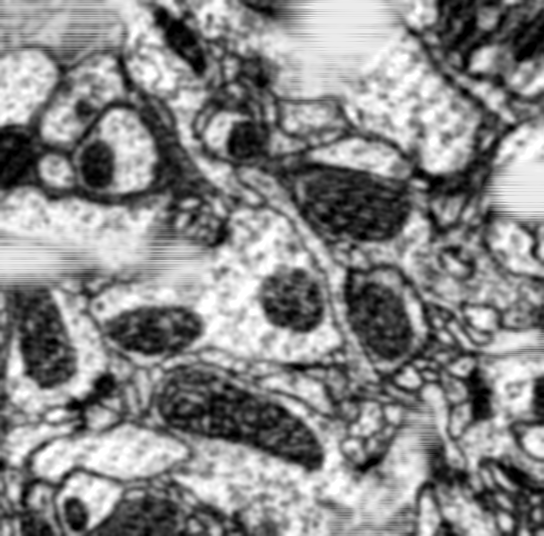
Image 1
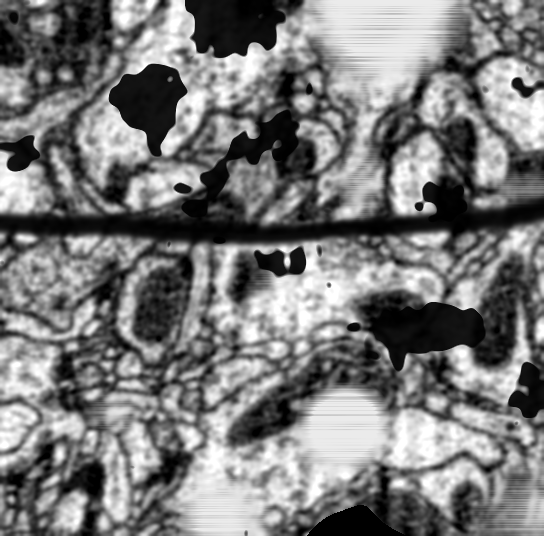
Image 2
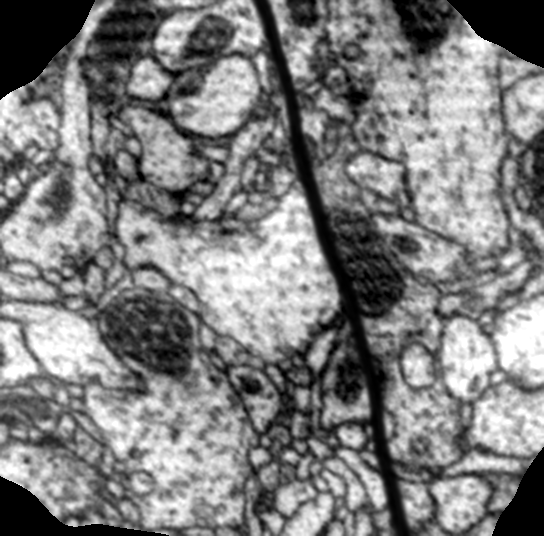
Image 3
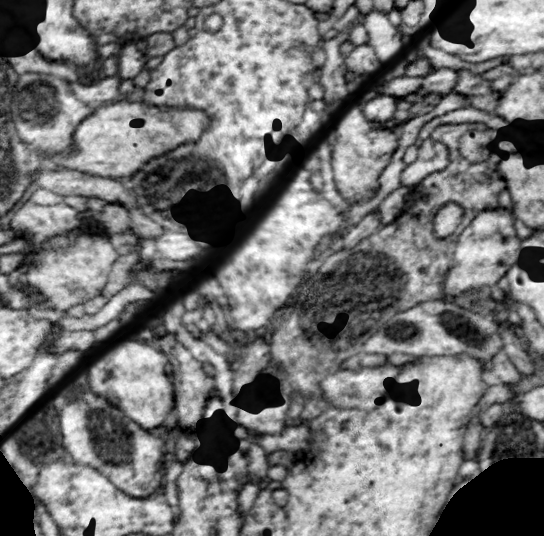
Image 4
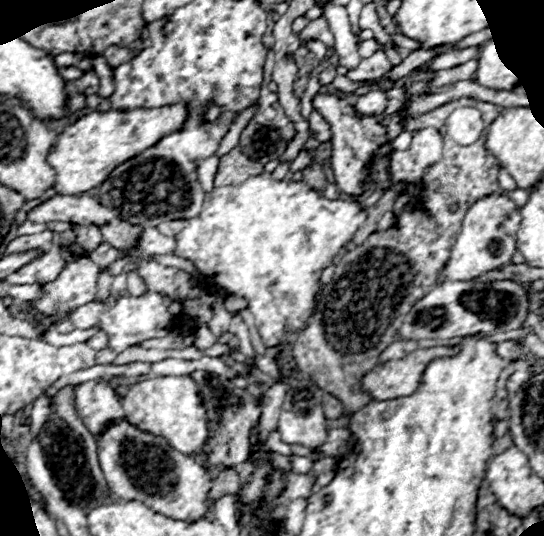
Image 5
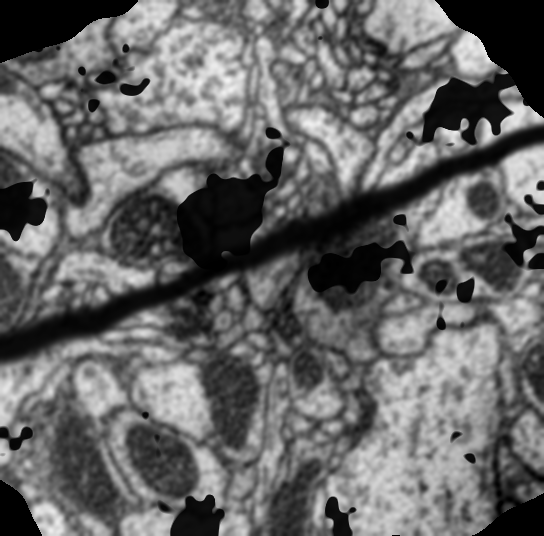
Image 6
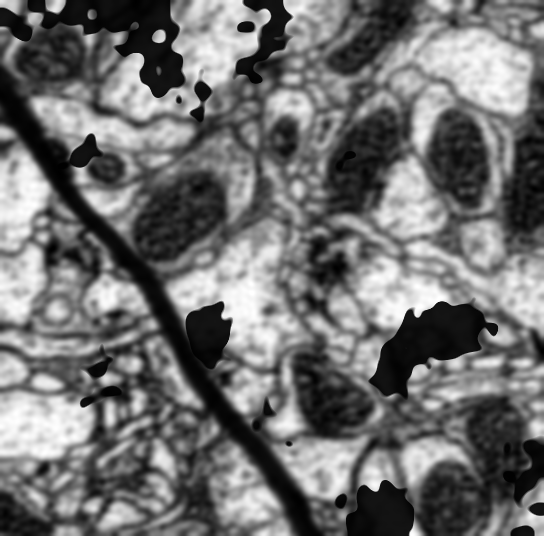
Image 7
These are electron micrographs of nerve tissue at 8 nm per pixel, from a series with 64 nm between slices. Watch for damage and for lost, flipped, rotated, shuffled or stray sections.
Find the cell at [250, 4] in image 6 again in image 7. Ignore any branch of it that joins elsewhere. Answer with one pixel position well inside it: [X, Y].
[170, 497]

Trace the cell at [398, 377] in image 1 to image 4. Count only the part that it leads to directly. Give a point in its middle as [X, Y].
[380, 108]

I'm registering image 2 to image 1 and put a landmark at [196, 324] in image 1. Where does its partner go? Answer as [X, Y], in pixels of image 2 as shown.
[346, 302]

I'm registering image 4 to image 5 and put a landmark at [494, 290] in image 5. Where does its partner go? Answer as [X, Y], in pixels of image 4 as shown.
[479, 316]

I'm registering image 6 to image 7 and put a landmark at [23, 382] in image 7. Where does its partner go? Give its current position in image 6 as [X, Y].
[444, 46]

